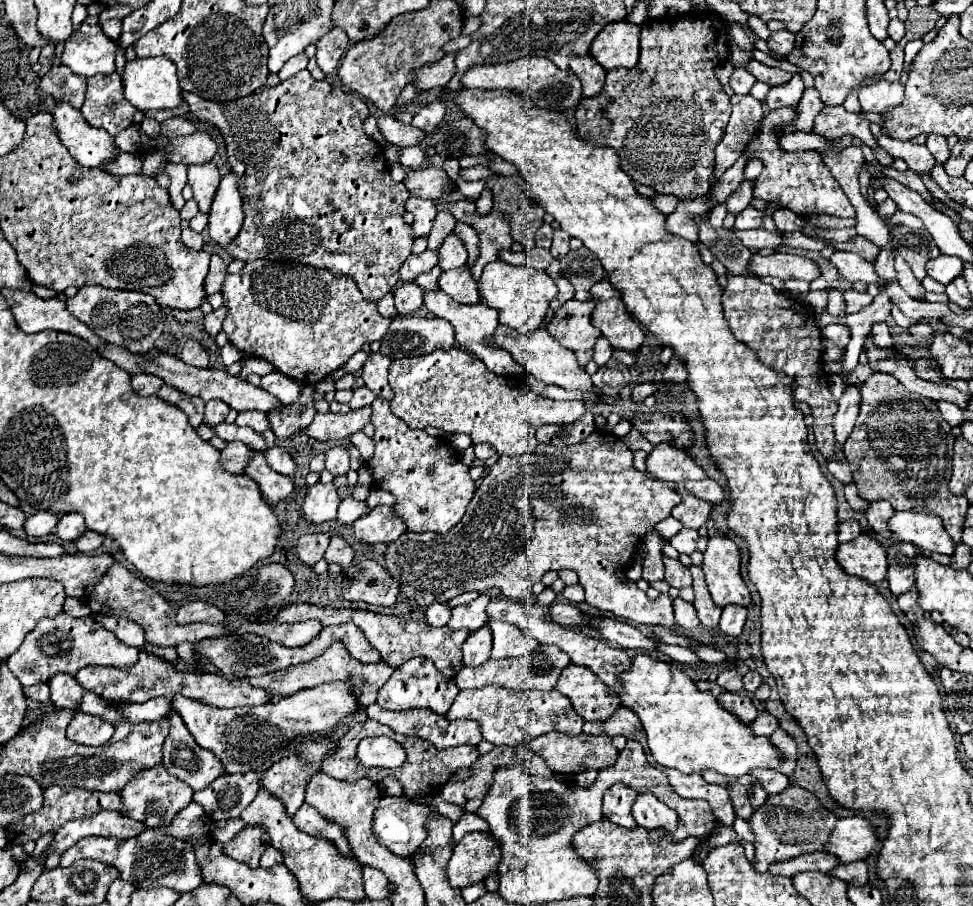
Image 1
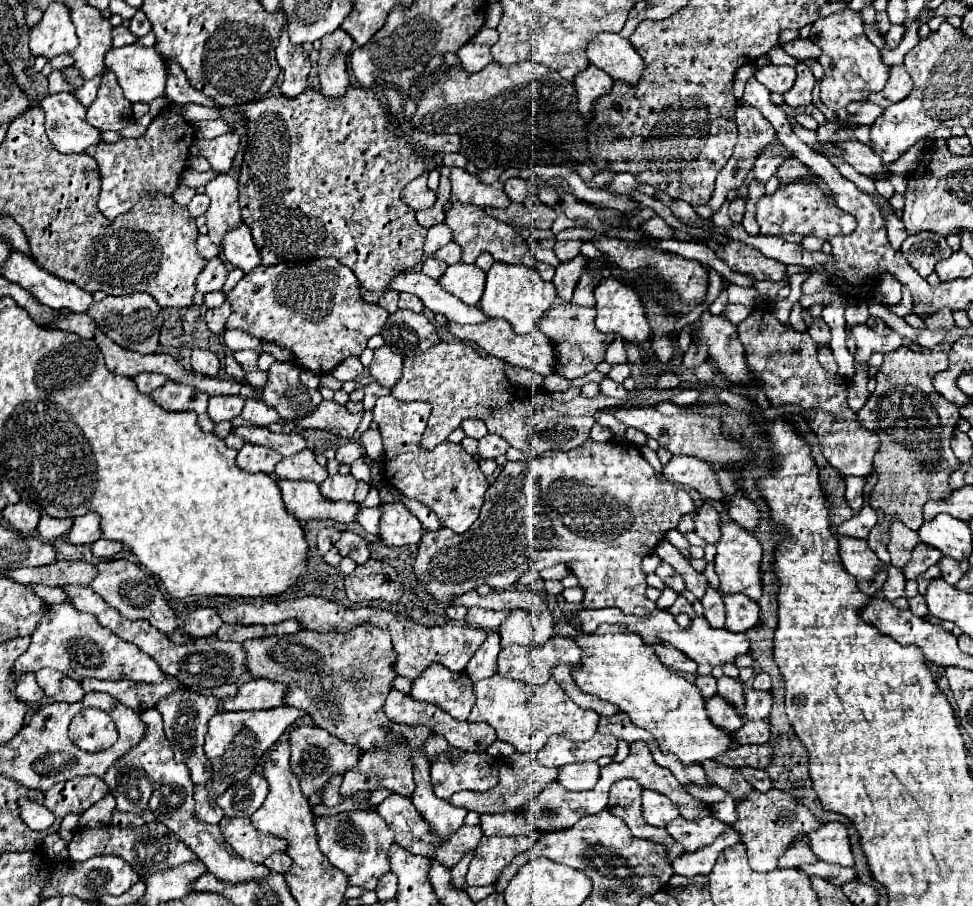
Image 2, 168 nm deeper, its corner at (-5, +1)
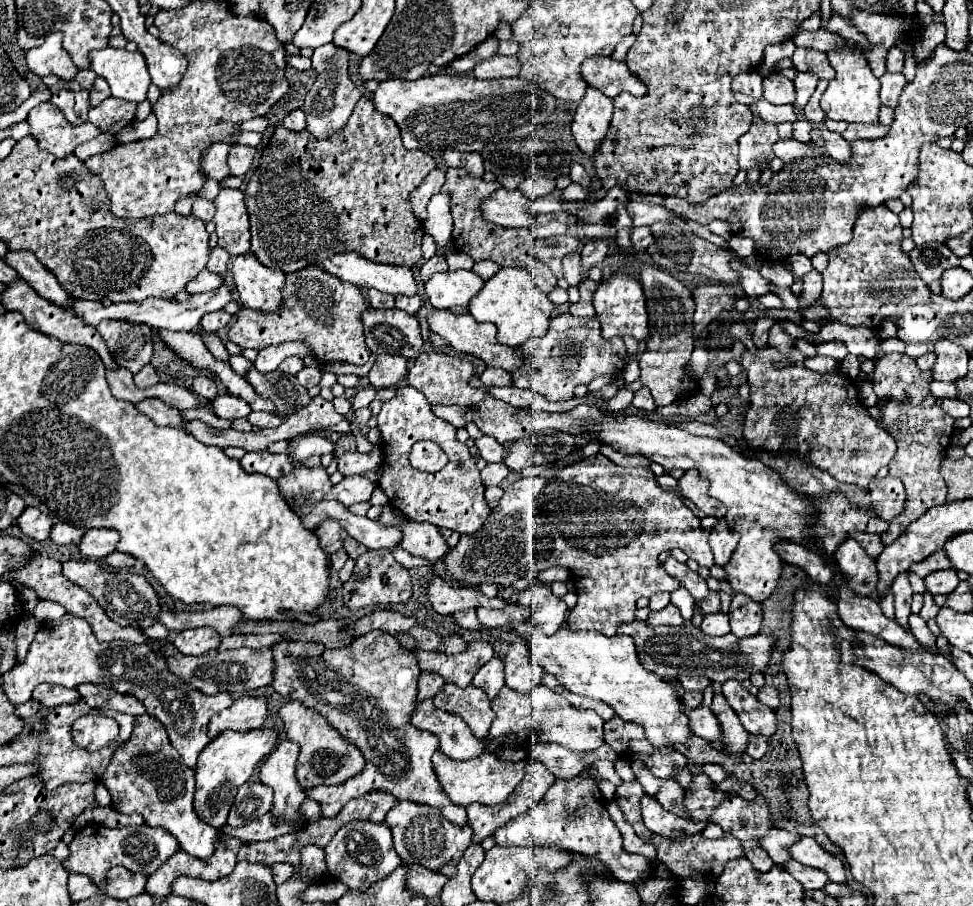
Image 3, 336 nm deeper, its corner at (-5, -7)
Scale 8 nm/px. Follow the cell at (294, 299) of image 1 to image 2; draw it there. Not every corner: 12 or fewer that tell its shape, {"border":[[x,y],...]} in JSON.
{"border":[[333,258],[257,266],[227,328],[285,346],[317,376],[381,334]]}

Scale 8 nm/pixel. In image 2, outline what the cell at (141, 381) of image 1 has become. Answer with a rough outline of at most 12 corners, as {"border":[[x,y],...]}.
{"border":[[143,372],[133,378],[139,392],[153,394],[167,382],[163,374]]}

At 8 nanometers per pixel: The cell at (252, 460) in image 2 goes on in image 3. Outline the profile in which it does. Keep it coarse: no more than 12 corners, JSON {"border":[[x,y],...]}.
{"border":[[247,452],[241,458],[245,472],[279,480],[293,470],[285,454]]}

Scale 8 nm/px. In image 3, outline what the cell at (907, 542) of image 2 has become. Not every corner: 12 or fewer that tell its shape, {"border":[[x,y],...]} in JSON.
{"border":[[899,574],[891,592],[895,618],[909,628],[911,586],[907,574]]}

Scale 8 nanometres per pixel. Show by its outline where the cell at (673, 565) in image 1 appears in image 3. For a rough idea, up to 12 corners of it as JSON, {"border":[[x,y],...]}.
{"border":[[669,556],[663,566],[697,602],[709,594],[707,582],[687,564]]}

